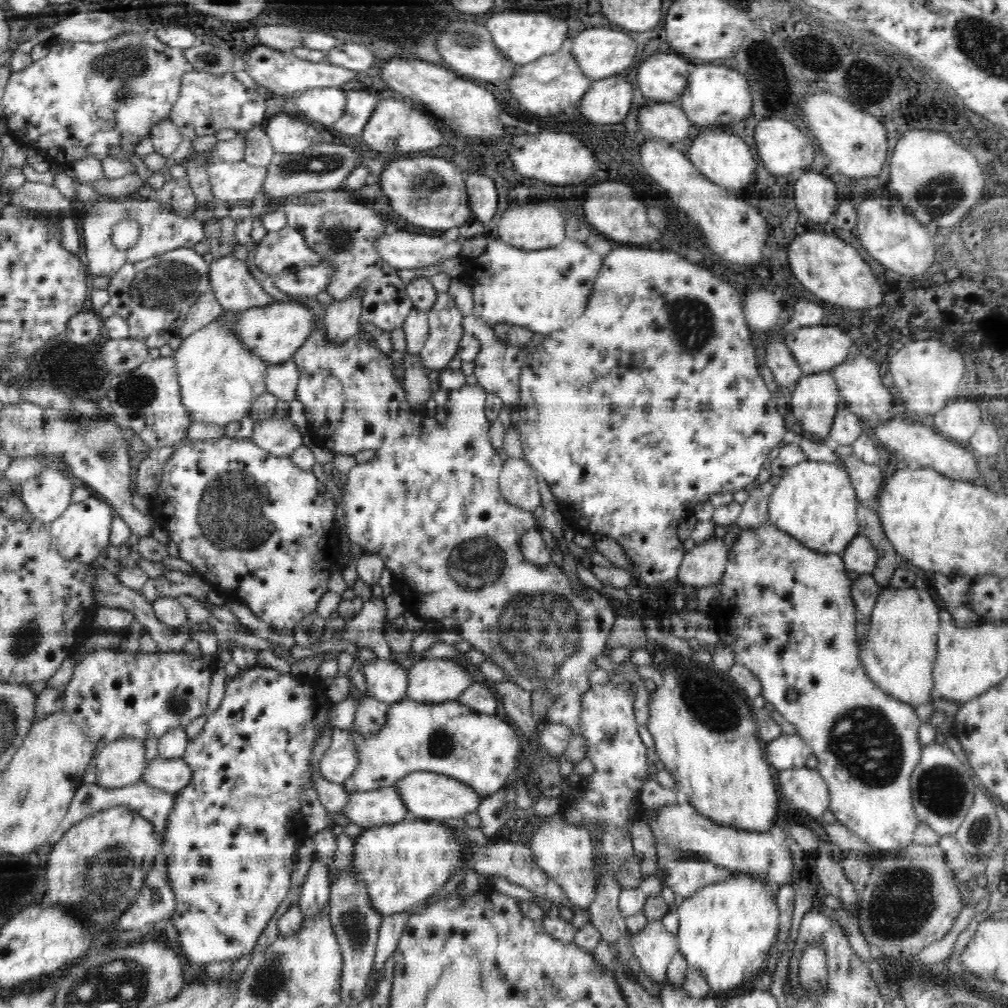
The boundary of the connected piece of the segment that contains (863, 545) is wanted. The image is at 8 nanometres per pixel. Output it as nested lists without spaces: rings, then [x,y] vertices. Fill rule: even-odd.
[[[856,535],[841,556],[847,570],[866,574],[876,568],[877,552],[866,535]]]

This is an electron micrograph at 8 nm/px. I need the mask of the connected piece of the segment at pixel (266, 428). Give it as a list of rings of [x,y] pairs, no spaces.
[[[273,414],[268,420],[255,422],[251,438],[268,454],[290,458],[292,452],[303,444],[302,433],[288,414],[286,418],[278,418]]]

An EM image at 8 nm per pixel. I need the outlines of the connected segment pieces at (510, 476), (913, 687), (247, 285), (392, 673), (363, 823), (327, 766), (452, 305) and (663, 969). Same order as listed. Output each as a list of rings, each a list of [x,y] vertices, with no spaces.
[[[506,459],[499,474],[502,497],[514,506],[533,512],[541,504],[537,475],[526,459]]]
[[[886,587],[879,591],[866,640],[859,644],[865,673],[885,693],[914,708],[933,700],[933,666],[937,657],[940,614],[928,588]]]
[[[234,253],[213,259],[209,264],[209,285],[211,292],[218,299],[222,308],[228,311],[244,312],[249,308],[266,306],[275,301],[256,281],[257,277],[254,277],[248,270],[247,261],[239,261]]]
[[[374,660],[362,666],[367,697],[394,704],[404,700],[408,691],[408,671],[392,660]]]
[[[396,785],[368,792],[349,793],[342,814],[362,830],[402,822],[410,817]]]
[[[333,729],[330,746],[320,760],[320,775],[324,780],[343,784],[359,768],[359,753],[352,734],[348,729]]]
[[[446,291],[437,293],[437,297],[427,314],[429,339],[417,354],[420,362],[434,374],[452,360],[464,334],[463,315],[454,296]]]
[[[653,920],[634,932],[631,941],[642,971],[658,984],[666,981],[671,956],[678,951],[677,935],[668,932],[661,920]]]

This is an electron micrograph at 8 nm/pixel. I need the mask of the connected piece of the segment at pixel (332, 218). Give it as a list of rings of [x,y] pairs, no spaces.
[[[346,189],[291,195],[282,209],[286,213],[288,227],[301,232],[306,244],[323,258],[325,264],[335,266],[328,294],[336,301],[344,301],[361,290],[362,322],[374,324],[378,330],[386,332],[401,328],[413,305],[399,270],[388,265],[376,249],[377,241],[389,229],[384,226],[382,215],[374,213],[363,200],[355,199]]]

